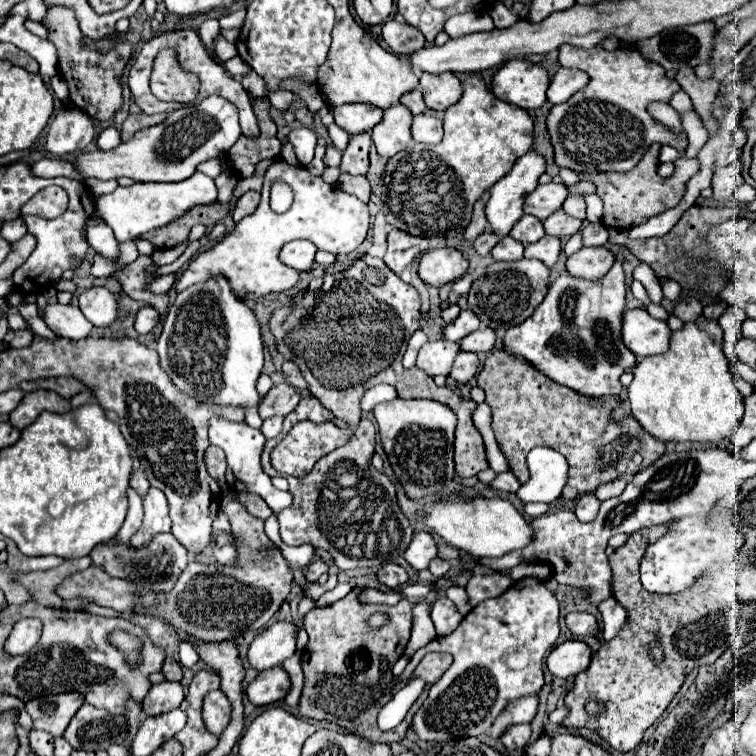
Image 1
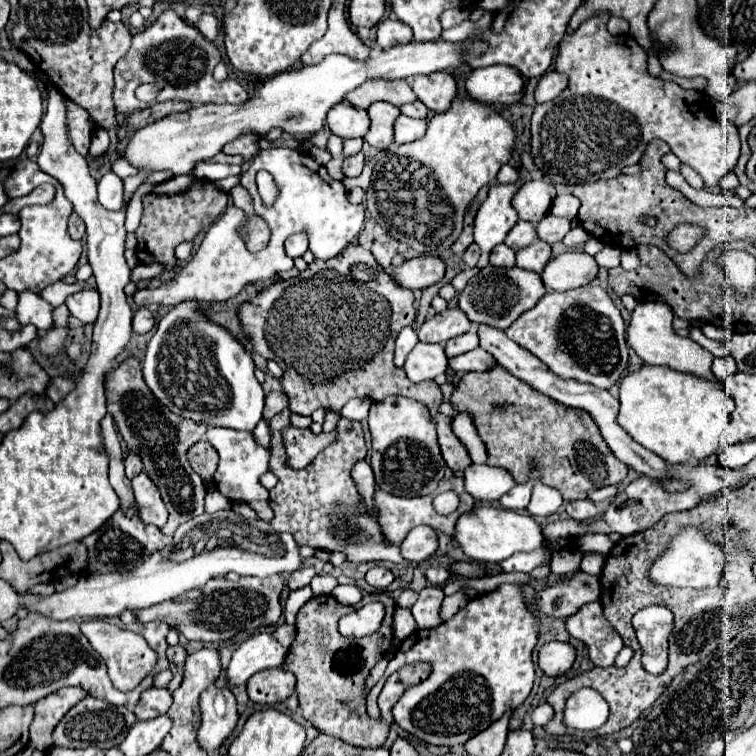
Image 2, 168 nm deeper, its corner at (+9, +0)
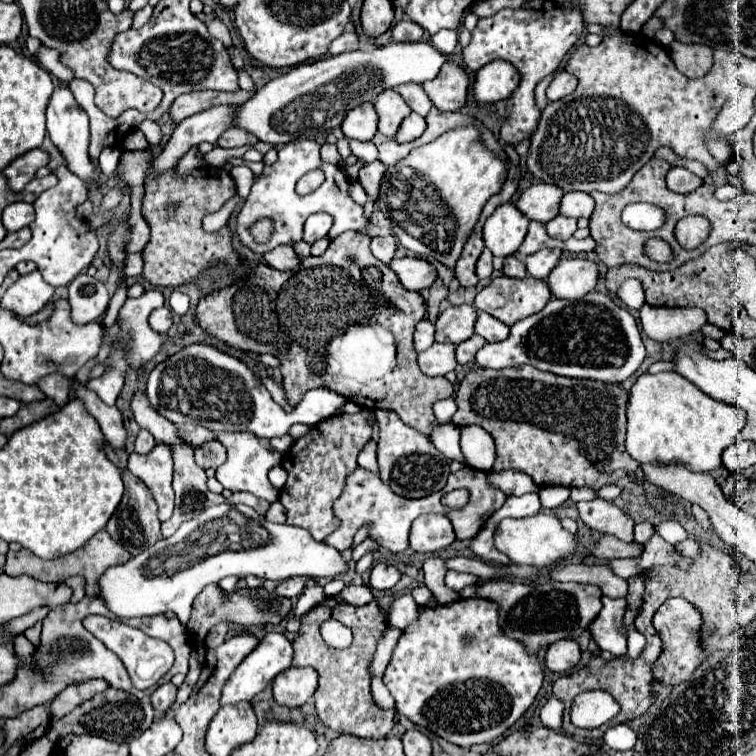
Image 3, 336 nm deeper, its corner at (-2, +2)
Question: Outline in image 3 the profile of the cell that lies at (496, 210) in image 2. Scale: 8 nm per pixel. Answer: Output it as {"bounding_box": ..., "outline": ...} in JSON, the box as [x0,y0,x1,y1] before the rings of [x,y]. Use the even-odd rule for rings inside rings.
{"bounding_box":[483,204,529,256],"outline":[[[501,204],[483,226],[483,242],[485,248],[493,252],[493,256],[511,256],[519,250],[529,220],[511,204]]]}

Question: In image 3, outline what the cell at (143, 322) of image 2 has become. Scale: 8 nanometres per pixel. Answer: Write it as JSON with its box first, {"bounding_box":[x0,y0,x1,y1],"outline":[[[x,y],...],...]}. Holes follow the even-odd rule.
{"bounding_box":[149,306,173,334],"outline":[[[163,306],[163,308],[153,310],[151,312],[151,318],[149,318],[149,324],[151,324],[153,330],[165,334],[173,326],[173,312],[171,312],[171,308]]]}

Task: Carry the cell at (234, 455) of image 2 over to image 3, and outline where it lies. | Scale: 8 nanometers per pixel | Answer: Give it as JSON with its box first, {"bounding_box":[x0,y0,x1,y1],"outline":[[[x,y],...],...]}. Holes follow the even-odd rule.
{"bounding_box":[215,432,281,502],"outline":[[[223,432],[223,434],[217,434],[217,438],[227,448],[227,462],[223,466],[219,466],[215,472],[215,478],[223,484],[223,488],[227,488],[231,492],[251,492],[251,494],[255,494],[267,502],[277,502],[279,490],[269,482],[267,472],[273,466],[281,464],[281,454],[265,448],[259,442],[259,438],[251,432],[235,432],[235,434]]]}

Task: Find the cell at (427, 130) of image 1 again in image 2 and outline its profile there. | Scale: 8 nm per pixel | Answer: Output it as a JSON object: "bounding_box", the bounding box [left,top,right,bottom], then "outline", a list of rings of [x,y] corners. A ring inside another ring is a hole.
{"bounding_box":[394,116,428,144],"outline":[[[398,116],[396,124],[394,124],[394,140],[396,140],[396,144],[406,144],[406,142],[418,140],[424,136],[426,128],[428,128],[428,120]]]}

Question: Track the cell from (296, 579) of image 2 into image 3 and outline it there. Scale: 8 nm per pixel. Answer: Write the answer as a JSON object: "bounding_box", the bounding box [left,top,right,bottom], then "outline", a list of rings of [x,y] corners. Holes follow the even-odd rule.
{"bounding_box":[275,576,305,598],"outline":[[[295,576],[295,578],[289,578],[289,580],[283,580],[277,588],[275,588],[275,594],[281,594],[285,598],[293,598],[293,596],[299,596],[303,592],[303,586],[305,586],[305,580],[303,576]]]}

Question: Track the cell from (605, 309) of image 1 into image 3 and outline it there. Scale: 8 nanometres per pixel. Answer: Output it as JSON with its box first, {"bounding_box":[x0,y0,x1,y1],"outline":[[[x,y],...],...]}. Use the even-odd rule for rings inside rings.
{"bounding_box":[477,292,645,382],"outline":[[[589,292],[579,300],[551,298],[543,312],[513,324],[507,340],[485,344],[477,352],[477,364],[483,368],[533,364],[543,372],[569,378],[595,378],[603,382],[627,380],[639,368],[643,358],[645,346],[633,316],[601,292]]]}

